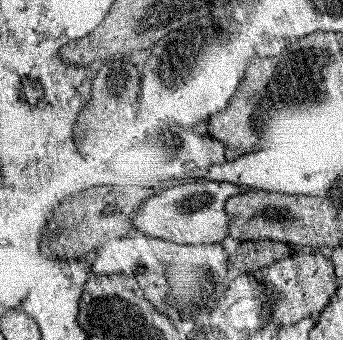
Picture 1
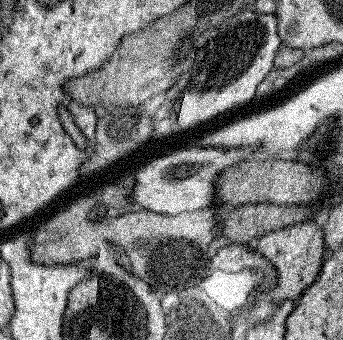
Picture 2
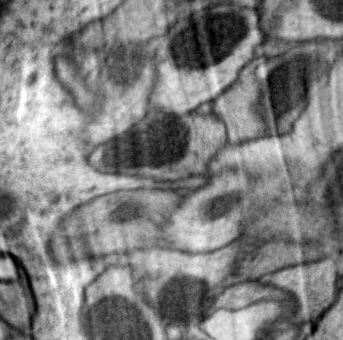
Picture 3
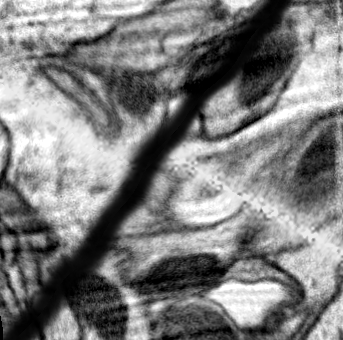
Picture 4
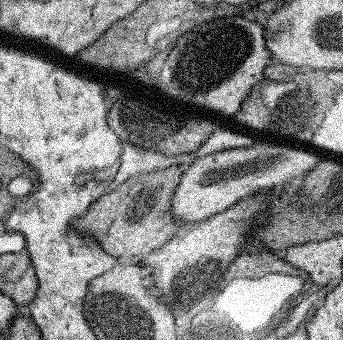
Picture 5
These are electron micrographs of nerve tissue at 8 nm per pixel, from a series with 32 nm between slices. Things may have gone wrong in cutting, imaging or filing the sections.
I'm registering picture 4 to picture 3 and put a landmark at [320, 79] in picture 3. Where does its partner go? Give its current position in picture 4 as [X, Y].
[304, 45]

